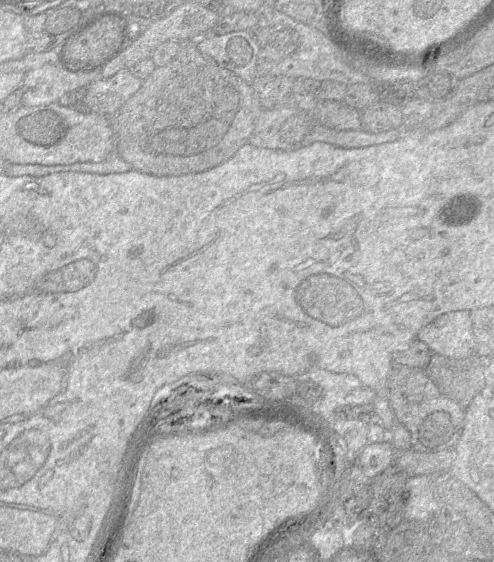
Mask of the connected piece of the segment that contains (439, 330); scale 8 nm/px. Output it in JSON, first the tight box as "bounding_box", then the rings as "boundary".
{"bounding_box":[416,311,474,359],"boundary":[[[452,311],[437,317],[423,327],[416,339],[424,342],[432,353],[464,359],[474,355],[474,334],[470,312]]]}

